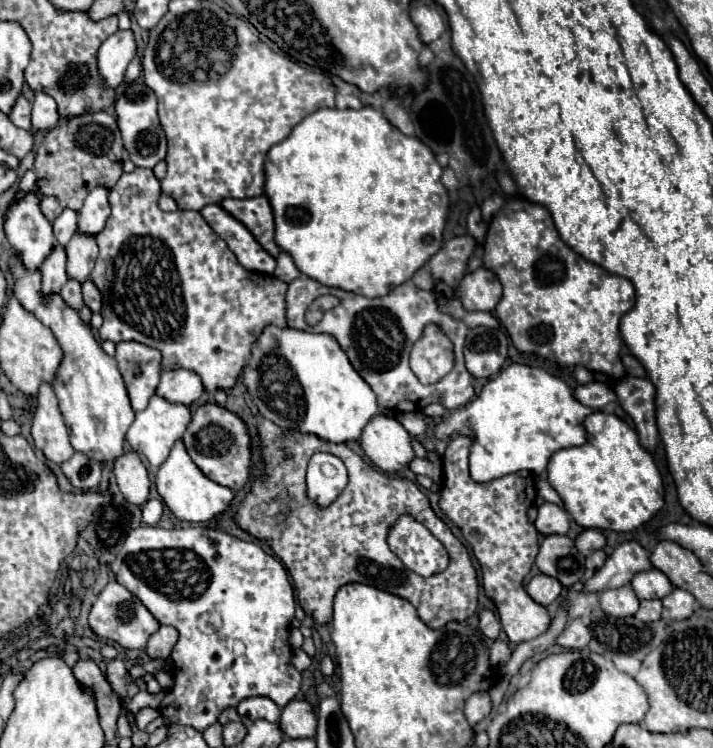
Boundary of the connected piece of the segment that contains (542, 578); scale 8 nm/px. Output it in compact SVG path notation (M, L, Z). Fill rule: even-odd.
M536 575L530 579L530 583L526 585L526 593L540 605L550 605L554 599L560 597L562 593L562 585L558 579L548 577L548 575Z

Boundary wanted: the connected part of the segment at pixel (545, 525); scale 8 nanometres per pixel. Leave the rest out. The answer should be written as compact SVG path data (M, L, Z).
M544 503L538 509L538 519L536 519L534 527L542 535L554 535L554 533L564 535L564 533L568 533L568 527L570 527L570 515L554 503Z

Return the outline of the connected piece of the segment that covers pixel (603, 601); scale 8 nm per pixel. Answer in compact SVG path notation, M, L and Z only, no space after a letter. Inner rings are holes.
M630 585L618 587L618 589L608 589L600 593L600 605L604 613L614 615L614 617L630 617L638 611L638 597Z

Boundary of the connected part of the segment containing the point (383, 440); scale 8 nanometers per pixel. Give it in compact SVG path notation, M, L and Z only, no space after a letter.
M378 415L366 425L360 445L368 459L384 473L400 473L414 459L408 431L386 415Z

